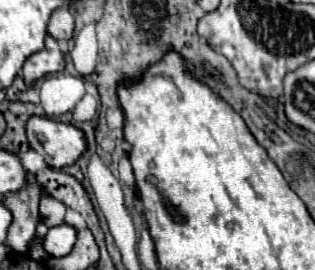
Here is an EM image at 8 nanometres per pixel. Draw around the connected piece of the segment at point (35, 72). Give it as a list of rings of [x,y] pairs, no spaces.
[[[46,35],[46,47],[26,59],[22,67],[22,75],[24,81],[32,85],[36,79],[58,71],[64,71],[64,55],[58,49],[58,41],[52,35]]]

